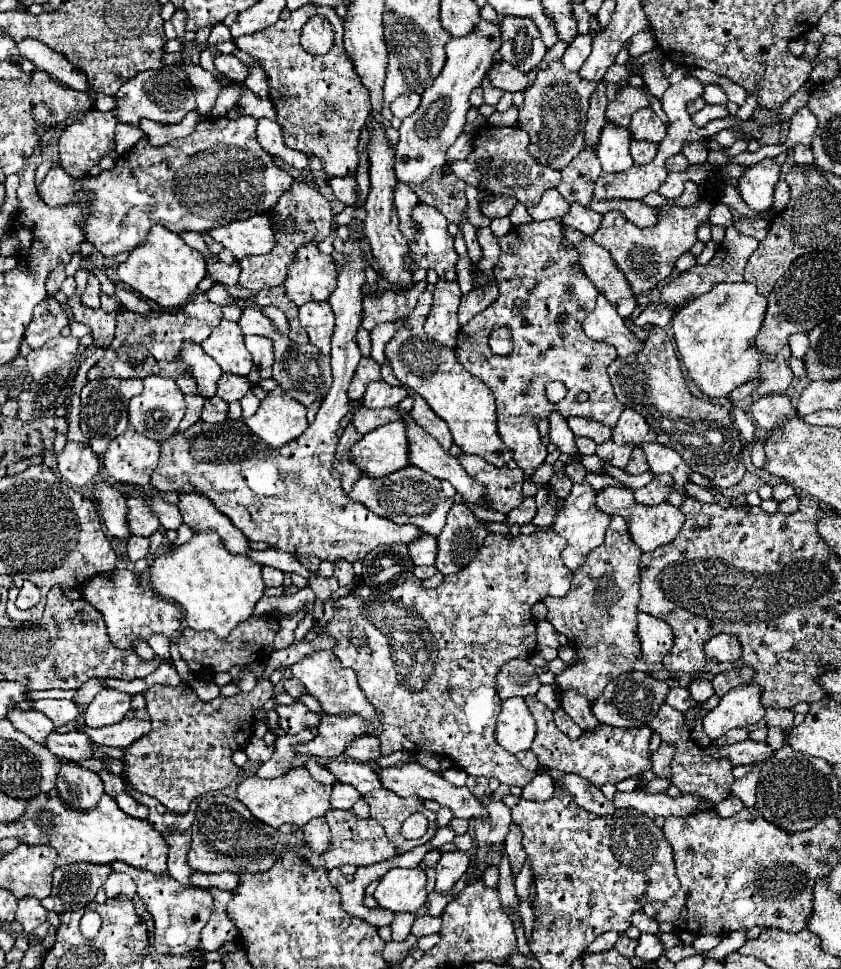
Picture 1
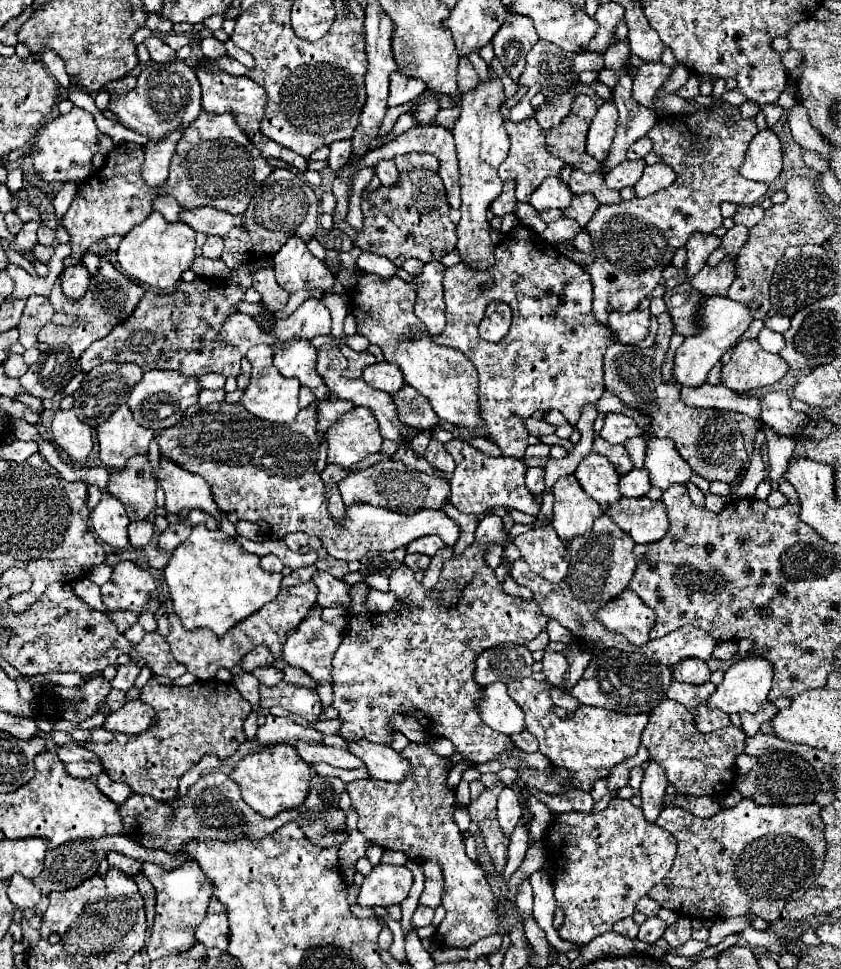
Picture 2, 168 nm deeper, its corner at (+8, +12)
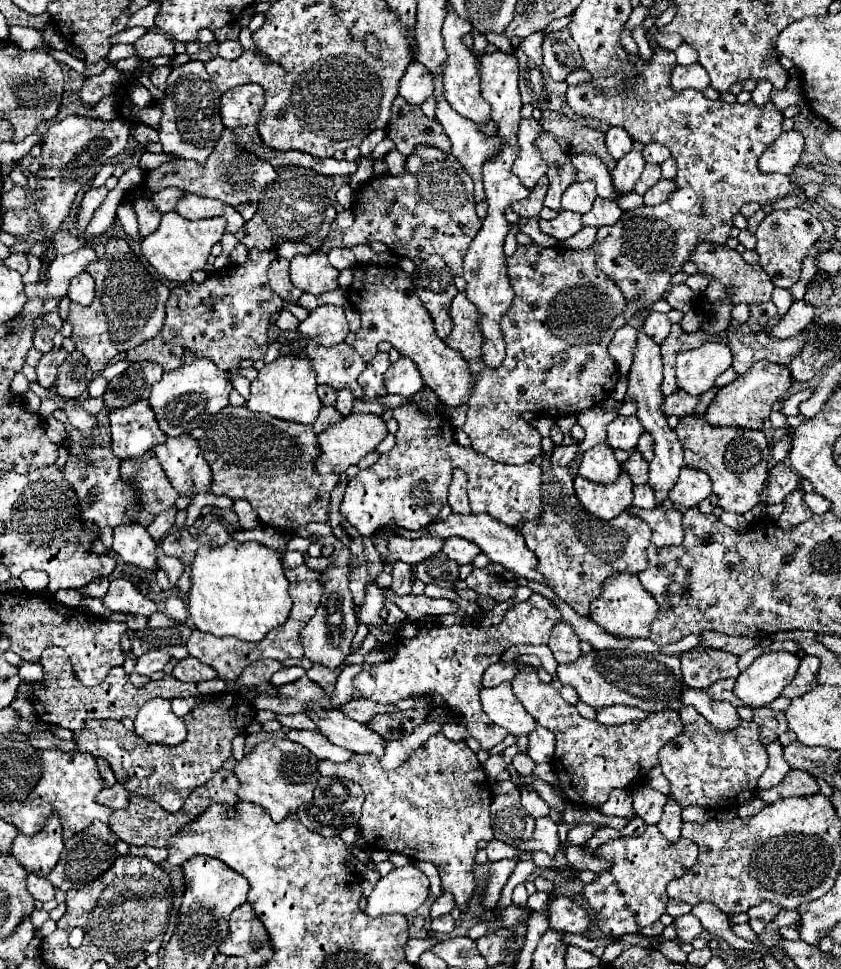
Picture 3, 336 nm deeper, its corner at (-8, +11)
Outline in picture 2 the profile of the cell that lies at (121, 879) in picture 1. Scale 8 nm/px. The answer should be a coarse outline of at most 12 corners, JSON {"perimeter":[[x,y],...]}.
{"perimeter":[[108,853],[106,859],[112,867],[122,869],[132,877],[140,873],[138,859]]}

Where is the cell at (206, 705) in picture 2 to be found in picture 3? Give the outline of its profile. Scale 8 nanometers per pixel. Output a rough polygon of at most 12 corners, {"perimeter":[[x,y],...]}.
{"perimeter":[[242,692],[208,696],[176,746],[116,720],[74,736],[132,794],[178,812],[248,736]]}

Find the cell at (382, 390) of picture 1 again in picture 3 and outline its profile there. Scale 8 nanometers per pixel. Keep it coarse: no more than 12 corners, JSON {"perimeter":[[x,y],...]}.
{"perimeter":[[404,356],[384,374],[388,394],[404,398],[424,386],[416,364]]}

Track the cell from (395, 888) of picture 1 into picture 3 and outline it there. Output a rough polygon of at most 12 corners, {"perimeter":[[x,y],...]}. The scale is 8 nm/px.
{"perimeter":[[414,864],[394,868],[368,896],[366,914],[414,912],[428,878]]}

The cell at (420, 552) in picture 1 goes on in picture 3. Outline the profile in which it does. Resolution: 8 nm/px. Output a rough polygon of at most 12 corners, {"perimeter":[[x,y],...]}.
{"perimeter":[[450,536],[442,552],[460,566],[470,564],[480,548],[464,538]]}

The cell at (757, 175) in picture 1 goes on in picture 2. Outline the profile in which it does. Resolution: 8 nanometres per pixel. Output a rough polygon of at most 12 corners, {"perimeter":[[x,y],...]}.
{"perimeter":[[760,131],[746,149],[740,175],[772,183],[782,171],[774,131]]}

